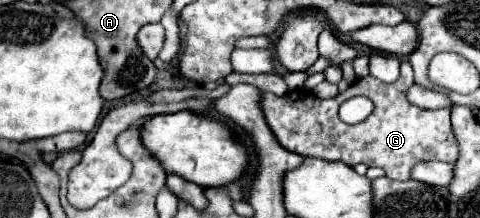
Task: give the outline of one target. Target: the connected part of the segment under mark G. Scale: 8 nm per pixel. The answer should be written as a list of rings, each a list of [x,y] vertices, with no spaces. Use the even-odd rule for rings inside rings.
[[[409,60],[401,62],[401,76],[397,82],[385,84],[373,76],[357,78],[345,92],[335,98],[313,98],[311,92],[295,90],[285,96],[263,94],[265,118],[277,136],[279,144],[295,154],[313,156],[323,160],[341,160],[347,166],[359,162],[367,166],[379,166],[393,180],[421,180],[425,184],[449,186],[453,180],[453,164],[457,162],[459,148],[451,130],[451,108],[423,110],[407,100],[407,90],[413,86],[413,68]],[[353,96],[367,96],[373,102],[373,112],[359,124],[349,126],[339,120],[339,104]],[[439,160],[439,162],[429,162]],[[425,162],[425,164],[417,164]]]

